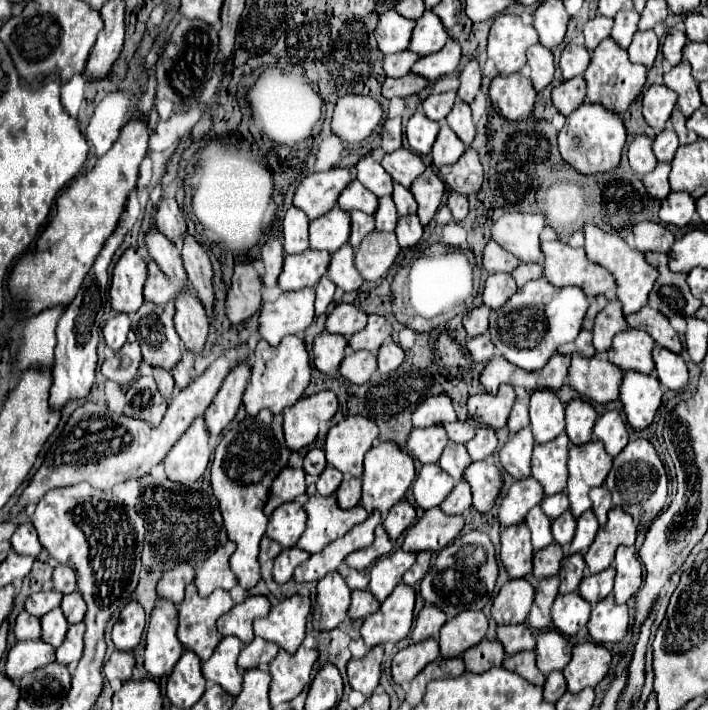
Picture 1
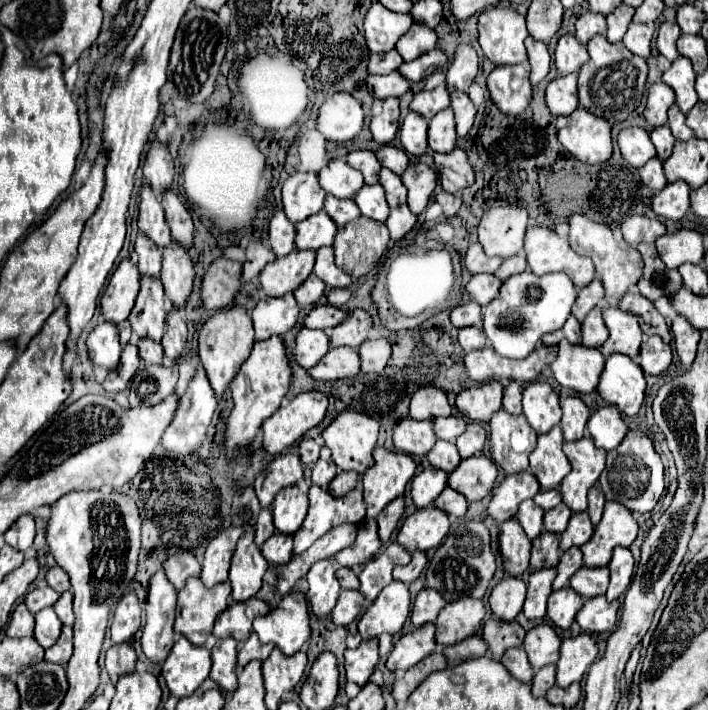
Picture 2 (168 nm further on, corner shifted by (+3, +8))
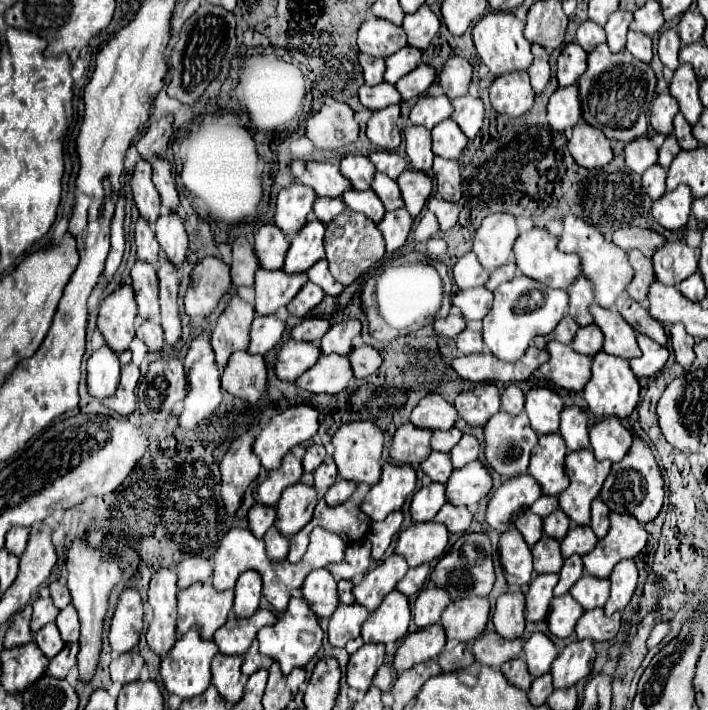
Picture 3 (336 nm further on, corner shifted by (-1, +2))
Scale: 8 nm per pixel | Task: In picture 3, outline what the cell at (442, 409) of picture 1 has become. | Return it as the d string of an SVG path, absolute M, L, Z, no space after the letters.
M428 394L412 410L410 422L428 430L450 430L458 418L458 412L440 394Z

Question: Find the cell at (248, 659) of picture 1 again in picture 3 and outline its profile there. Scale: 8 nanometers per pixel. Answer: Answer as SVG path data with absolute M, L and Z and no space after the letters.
M254 640L252 644L250 644L250 648L246 650L246 654L244 654L244 664L242 664L242 674L244 676L252 676L256 670L260 670L260 668L270 668L270 665L273 663L271 658L262 656L260 652L258 652L258 642Z

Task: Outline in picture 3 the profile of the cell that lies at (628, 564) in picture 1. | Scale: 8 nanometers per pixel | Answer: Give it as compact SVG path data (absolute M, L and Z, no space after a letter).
M622 560L622 564L616 564L616 568L610 576L610 582L612 582L612 592L604 606L606 616L610 616L614 612L622 612L626 608L626 604L630 602L630 598L636 590L636 584L638 584L638 570L636 570L634 560Z

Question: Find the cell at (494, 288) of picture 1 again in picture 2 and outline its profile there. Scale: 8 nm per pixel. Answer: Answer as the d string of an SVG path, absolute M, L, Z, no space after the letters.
M474 274L472 280L466 284L470 298L480 306L486 306L490 300L494 300L500 288L502 288L502 280L498 280L494 274Z

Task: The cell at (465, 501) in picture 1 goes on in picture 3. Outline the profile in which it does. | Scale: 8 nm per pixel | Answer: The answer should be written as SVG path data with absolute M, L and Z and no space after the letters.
M444 504L442 510L434 516L434 522L440 522L448 528L448 532L452 534L460 534L460 532L466 532L470 528L470 522L472 522L472 514L468 508L462 508L462 506L454 506L454 504Z

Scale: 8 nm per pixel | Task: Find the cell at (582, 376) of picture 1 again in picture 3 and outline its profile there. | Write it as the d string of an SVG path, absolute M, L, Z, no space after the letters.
M548 342L546 350L550 360L538 370L550 382L566 390L582 390L590 378L590 358L574 352L562 342Z

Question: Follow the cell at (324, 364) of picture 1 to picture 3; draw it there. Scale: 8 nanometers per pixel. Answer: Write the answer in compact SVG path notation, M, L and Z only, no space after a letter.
M288 340L276 354L276 376L280 380L296 380L302 372L306 372L306 368L314 366L314 360L318 360L318 356L320 352L314 344Z

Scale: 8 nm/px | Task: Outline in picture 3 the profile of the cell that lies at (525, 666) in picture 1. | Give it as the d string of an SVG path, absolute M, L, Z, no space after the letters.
M516 658L516 660L510 660L502 666L502 674L506 676L506 680L520 688L520 690L528 690L530 684L532 684L532 678L530 674L526 672L526 664L522 664L522 658Z

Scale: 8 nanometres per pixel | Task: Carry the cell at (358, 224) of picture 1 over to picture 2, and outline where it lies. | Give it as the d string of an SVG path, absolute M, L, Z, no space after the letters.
M330 194L326 196L324 210L330 214L330 218L334 218L338 228L342 228L352 220L358 220L358 216L362 216L358 210L358 204L354 204L354 200L340 200Z

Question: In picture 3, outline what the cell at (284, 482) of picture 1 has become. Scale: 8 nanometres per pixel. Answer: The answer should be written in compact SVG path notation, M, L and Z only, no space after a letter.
M286 454L282 460L282 466L276 470L270 470L266 474L266 478L260 482L260 486L256 490L256 502L274 506L280 500L284 488L300 482L302 472L304 472L302 462L298 458L294 458L294 454Z

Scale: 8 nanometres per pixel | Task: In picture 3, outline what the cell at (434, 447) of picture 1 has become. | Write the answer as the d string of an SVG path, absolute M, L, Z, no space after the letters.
M404 422L392 438L390 458L394 464L418 466L426 456L430 456L430 430L416 428L410 422Z

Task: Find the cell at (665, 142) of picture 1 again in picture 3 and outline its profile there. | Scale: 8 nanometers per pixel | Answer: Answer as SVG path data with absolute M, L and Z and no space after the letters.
M670 134L670 136L666 136L666 140L664 140L664 144L660 146L660 154L658 154L658 164L664 168L664 170L668 170L668 166L672 164L672 160L678 156L678 152L680 152L682 148L678 146L678 142L674 140L674 136Z

